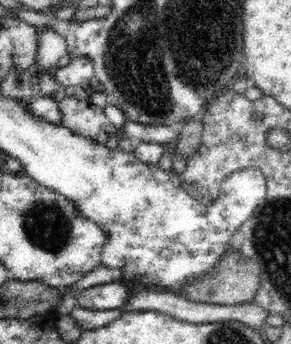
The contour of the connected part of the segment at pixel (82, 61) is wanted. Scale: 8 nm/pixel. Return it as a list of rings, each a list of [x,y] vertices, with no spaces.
[[[86,55],[71,58],[64,68],[54,69],[54,75],[64,90],[67,86],[80,86],[88,95],[103,91],[102,83],[95,75],[93,60]]]

